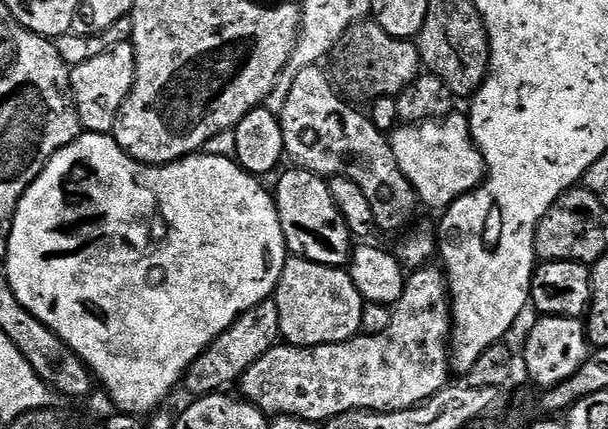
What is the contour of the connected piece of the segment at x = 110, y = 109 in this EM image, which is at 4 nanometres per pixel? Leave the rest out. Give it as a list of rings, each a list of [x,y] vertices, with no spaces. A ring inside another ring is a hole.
[[[132,42],[111,45],[107,53],[99,53],[99,57],[91,57],[91,61],[83,61],[83,65],[72,68],[69,85],[82,128],[94,135],[110,134],[123,101],[127,101],[131,93],[134,81],[135,53]]]

